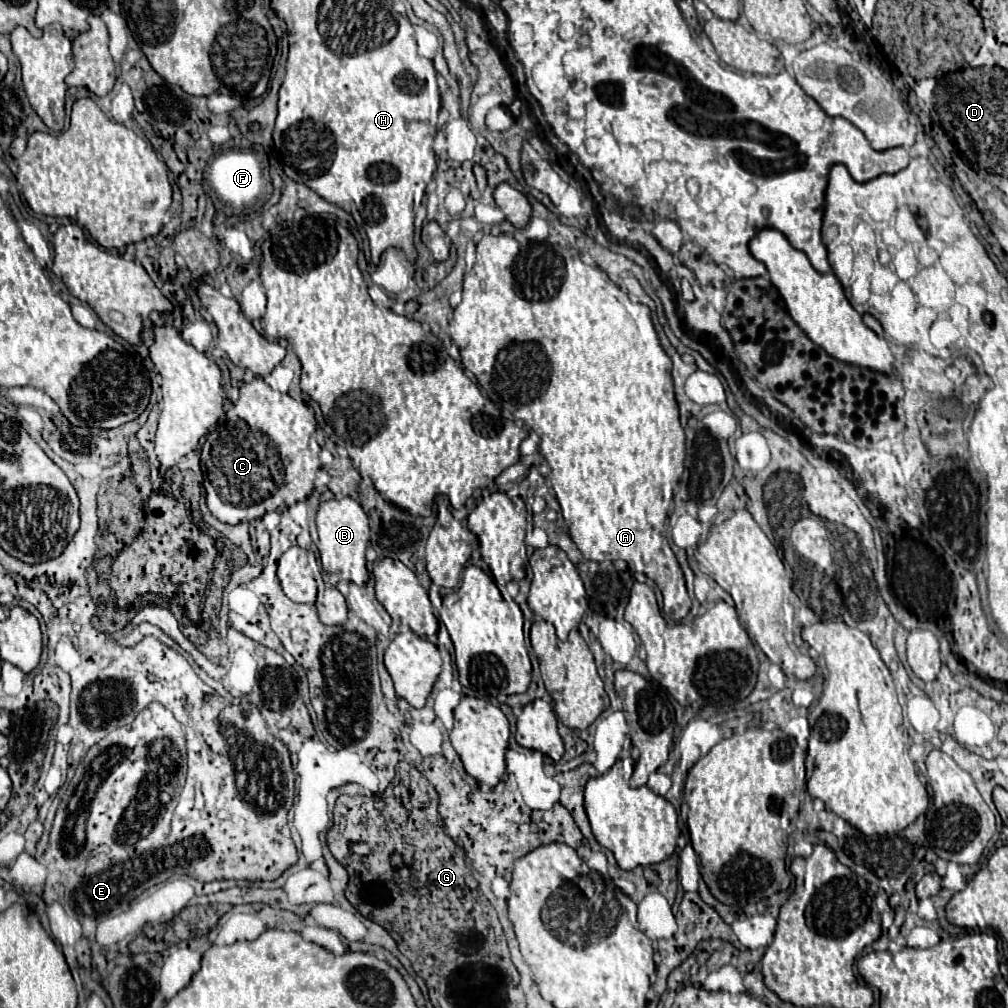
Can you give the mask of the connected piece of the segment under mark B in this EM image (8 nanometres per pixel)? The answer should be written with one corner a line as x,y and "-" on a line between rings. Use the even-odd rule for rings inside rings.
331,499
321,503
317,513
317,531
319,531
319,557
327,573
335,573
341,581
351,581
355,585
365,585
369,579
365,567
365,549
369,541
369,521
361,505
351,499

